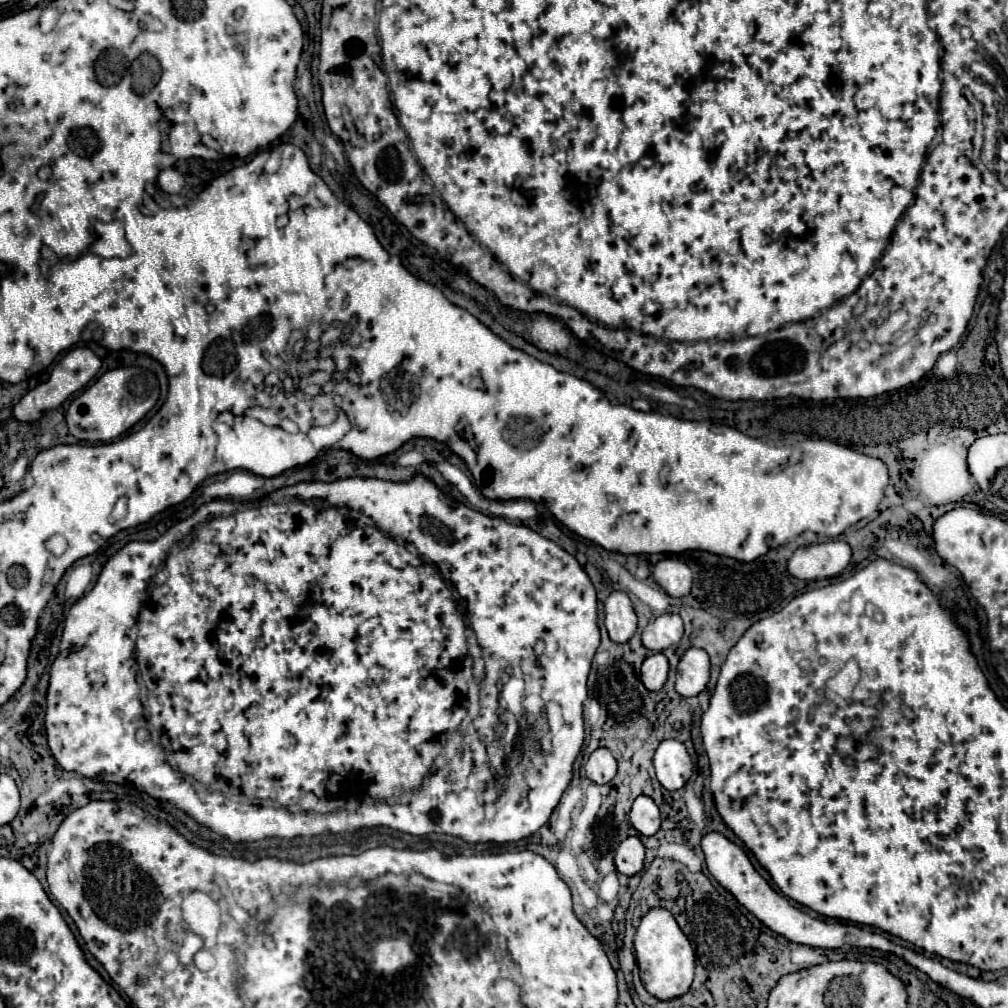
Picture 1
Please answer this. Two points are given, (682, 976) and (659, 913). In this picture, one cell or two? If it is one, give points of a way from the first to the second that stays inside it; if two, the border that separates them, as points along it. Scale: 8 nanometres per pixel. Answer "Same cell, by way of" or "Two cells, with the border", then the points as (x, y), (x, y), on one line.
Same cell, by way of (665, 947)

